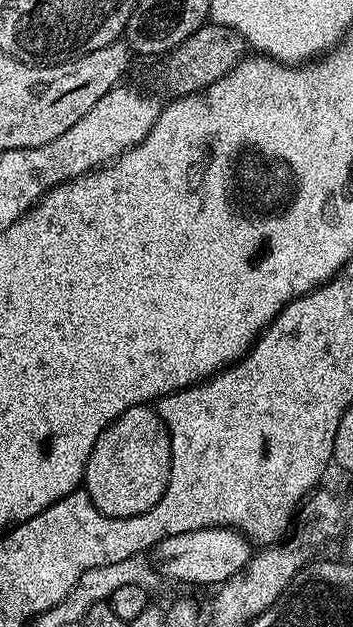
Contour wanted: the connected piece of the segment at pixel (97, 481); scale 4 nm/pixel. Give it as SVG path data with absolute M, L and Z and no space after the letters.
M148 405L128 408L100 432L85 467L83 488L103 515L107 517L137 517L159 502L170 481L170 434L156 409Z

